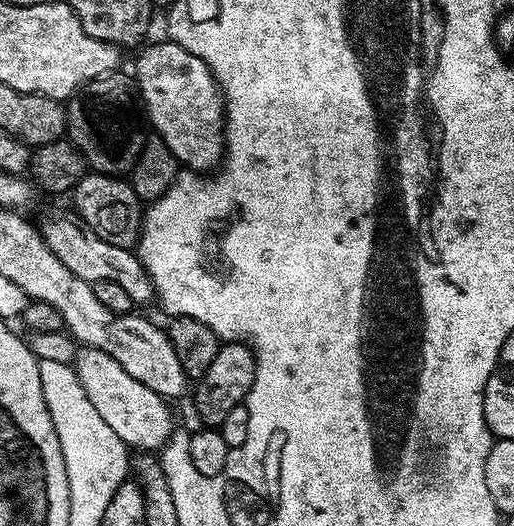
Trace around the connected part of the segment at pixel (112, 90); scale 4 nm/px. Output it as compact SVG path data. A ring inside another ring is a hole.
M118 73L93 78L69 99L65 107L66 128L69 141L77 146L91 171L126 176L133 171L146 146L148 119L137 81L131 75L129 78L126 74Z

